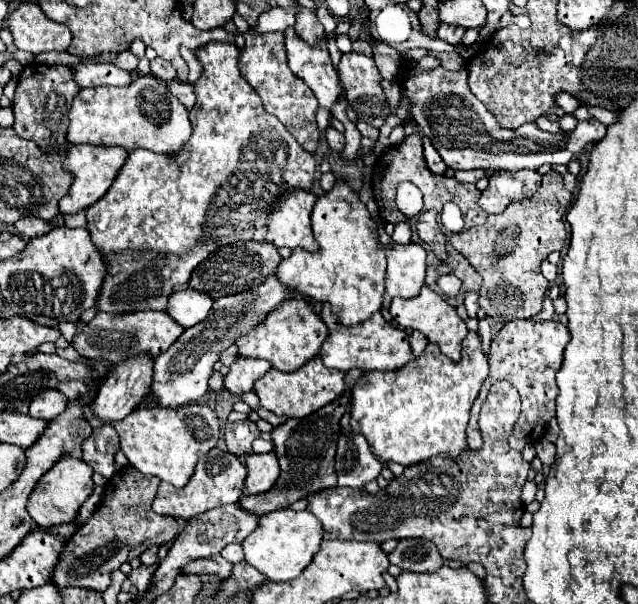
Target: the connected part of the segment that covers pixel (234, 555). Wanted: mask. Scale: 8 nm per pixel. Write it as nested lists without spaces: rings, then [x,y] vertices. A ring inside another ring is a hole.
[[[232,545],[232,547],[224,547],[222,551],[222,557],[230,563],[240,563],[244,561],[244,555],[242,555],[242,547],[240,545]]]

